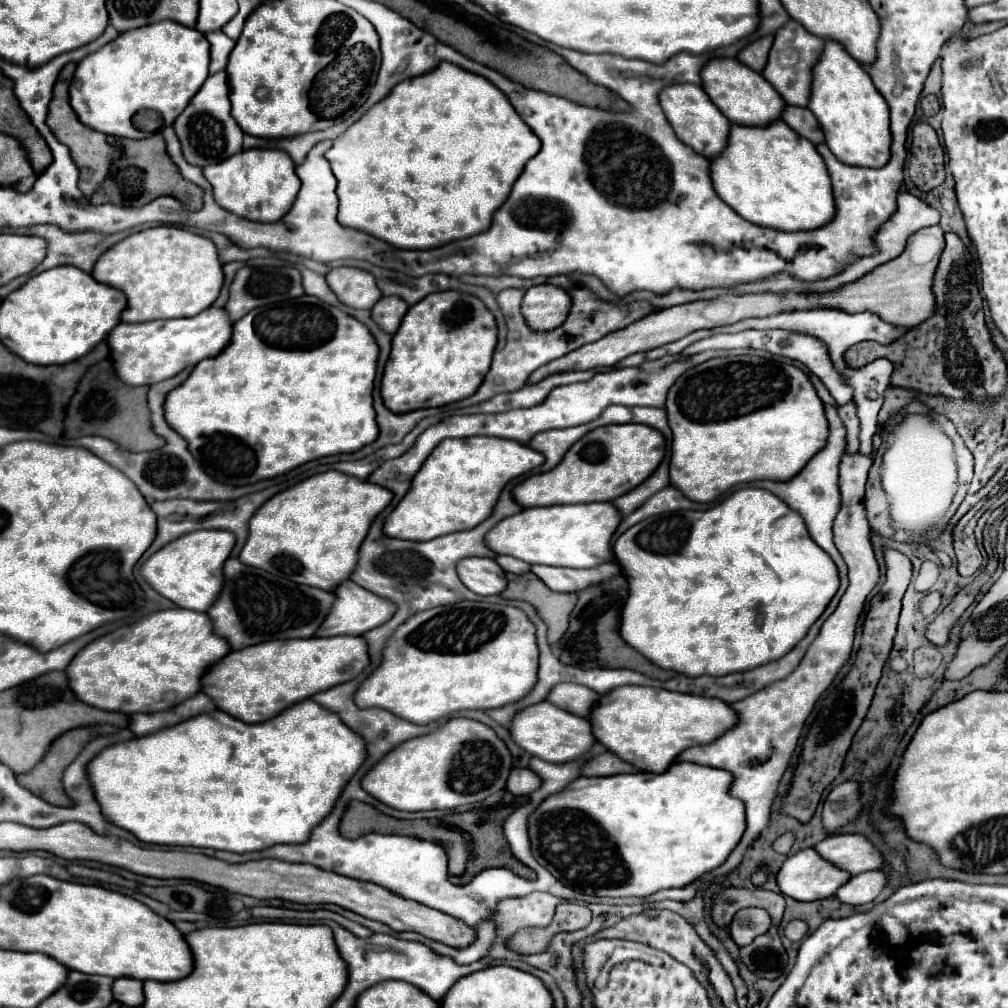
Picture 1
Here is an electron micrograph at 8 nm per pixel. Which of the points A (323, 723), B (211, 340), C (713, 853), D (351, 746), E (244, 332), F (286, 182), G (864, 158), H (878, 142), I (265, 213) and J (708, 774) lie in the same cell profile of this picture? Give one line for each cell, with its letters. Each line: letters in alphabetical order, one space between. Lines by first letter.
A D
B
C J
E
F I
G H

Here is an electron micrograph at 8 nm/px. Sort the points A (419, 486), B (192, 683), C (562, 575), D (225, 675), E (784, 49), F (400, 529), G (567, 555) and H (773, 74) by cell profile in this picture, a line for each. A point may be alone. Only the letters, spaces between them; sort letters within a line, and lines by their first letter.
A F
B
C
D
E H
G

